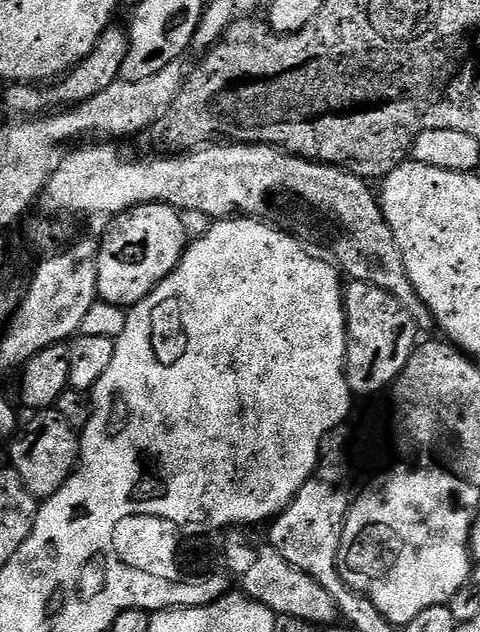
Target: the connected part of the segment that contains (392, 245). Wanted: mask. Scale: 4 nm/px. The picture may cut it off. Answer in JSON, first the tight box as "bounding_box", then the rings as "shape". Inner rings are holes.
{"bounding_box":[41,140,432,331],"shape":[[[91,140],[71,148],[76,150],[68,149],[60,157],[59,166],[43,187],[41,203],[47,209],[44,211],[68,210],[71,214],[114,216],[132,210],[134,206],[144,206],[147,202],[164,202],[166,206],[174,206],[180,212],[205,212],[213,220],[232,216],[257,218],[294,234],[304,243],[320,242],[332,254],[328,255],[348,279],[373,284],[389,292],[401,300],[404,308],[415,317],[416,327],[420,331],[432,328],[431,309],[417,296],[409,280],[409,272],[405,272],[401,248],[397,248],[397,240],[383,215],[380,199],[376,191],[374,194],[367,187],[370,185],[364,179],[339,166],[310,162],[308,158],[298,158],[280,146],[262,146],[260,142],[208,144],[186,152],[168,153],[168,158],[130,158],[125,151],[118,150],[114,145],[118,146],[111,140]]]}

